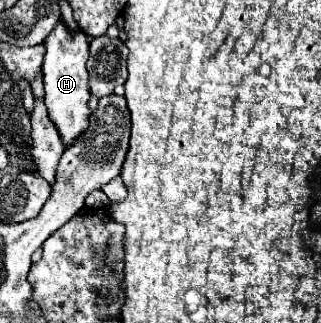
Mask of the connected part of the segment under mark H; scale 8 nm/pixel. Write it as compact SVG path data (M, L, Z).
M63 22L57 24L57 30L53 30L53 34L49 34L49 42L45 42L45 58L43 58L43 82L45 82L45 106L49 110L49 118L51 122L57 126L57 132L61 136L61 142L63 146L71 146L87 128L89 128L89 116L91 116L91 110L87 106L89 102L89 74L87 74L87 58L89 58L89 38L77 30L77 32L71 32L69 28L65 28Z

